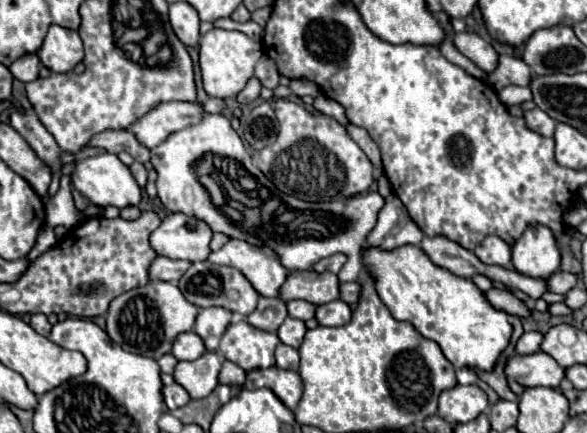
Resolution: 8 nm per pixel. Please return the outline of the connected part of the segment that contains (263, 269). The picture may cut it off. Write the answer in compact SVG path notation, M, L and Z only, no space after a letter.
M229 239L219 251L211 251L207 261L239 269L263 297L277 297L279 287L289 275L271 249L255 247L237 239Z

